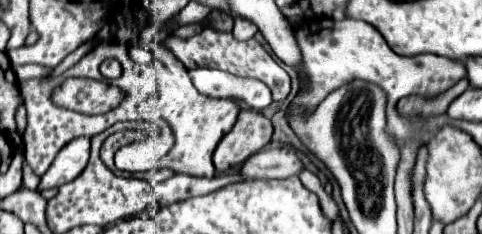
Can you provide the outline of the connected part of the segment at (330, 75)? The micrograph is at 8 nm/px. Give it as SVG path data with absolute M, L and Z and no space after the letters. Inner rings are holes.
M314 16L314 18L304 19L300 25L294 28L294 38L298 42L302 60L298 64L298 70L306 82L302 90L296 94L296 98L288 106L288 118L300 114L300 116L310 116L316 106L334 90L338 90L344 84L350 84L352 80L364 80L372 82L378 88L384 90L388 106L386 106L386 134L392 136L394 140L402 142L408 138L408 126L406 118L400 118L396 112L396 102L404 96L410 94L438 94L448 90L452 82L458 82L464 78L464 64L460 62L444 62L444 58L436 58L432 54L420 54L416 58L406 58L394 54L388 46L386 40L378 34L374 26L362 20L354 18L344 18L344 20L332 20L328 16Z

